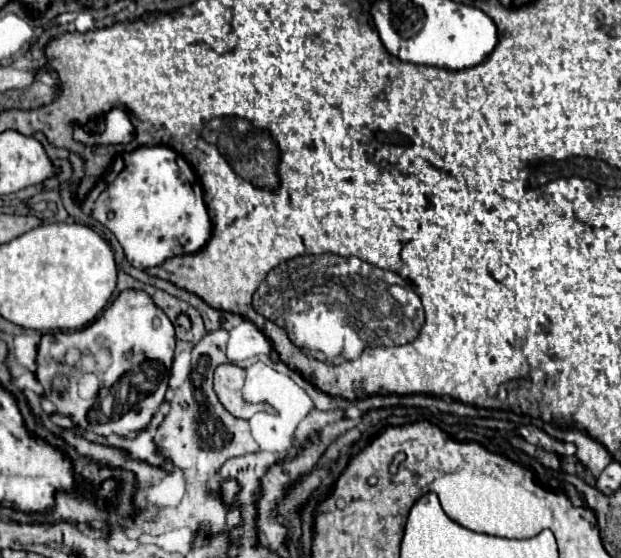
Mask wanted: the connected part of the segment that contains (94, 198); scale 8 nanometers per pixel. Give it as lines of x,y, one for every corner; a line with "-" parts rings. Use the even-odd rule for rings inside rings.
140,147
116,157
112,171
82,201
82,211
116,235
128,263
138,269
202,249
212,231
196,171
168,147

